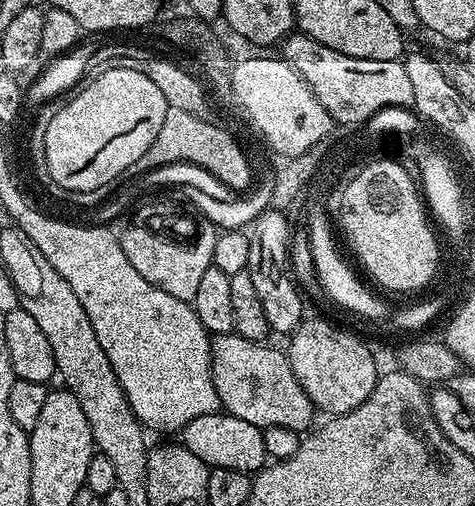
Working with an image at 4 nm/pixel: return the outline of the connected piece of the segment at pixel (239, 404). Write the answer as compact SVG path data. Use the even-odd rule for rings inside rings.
M237 332L221 333L212 340L211 374L220 406L237 419L245 419L245 423L253 423L261 430L269 427L310 430L317 409L298 382L286 352L269 346L262 341L245 339Z

